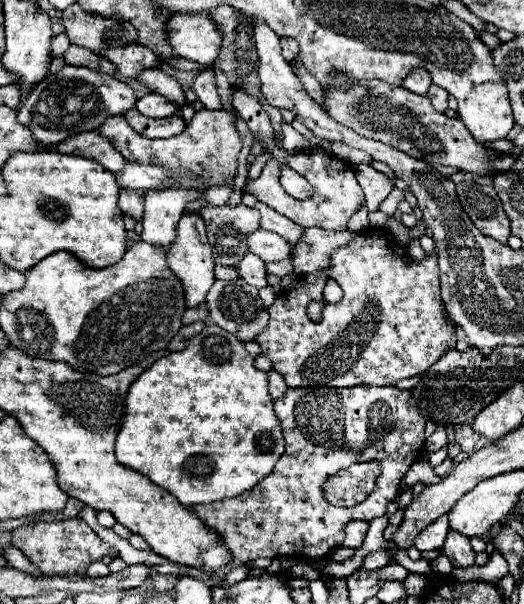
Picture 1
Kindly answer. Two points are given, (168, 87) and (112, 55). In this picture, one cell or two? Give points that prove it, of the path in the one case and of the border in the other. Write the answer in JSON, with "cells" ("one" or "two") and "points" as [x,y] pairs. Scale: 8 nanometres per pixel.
{"cells":"two","points":[[137,79],[137,77],[141,75],[143,71],[149,70],[153,67],[160,69]]}

